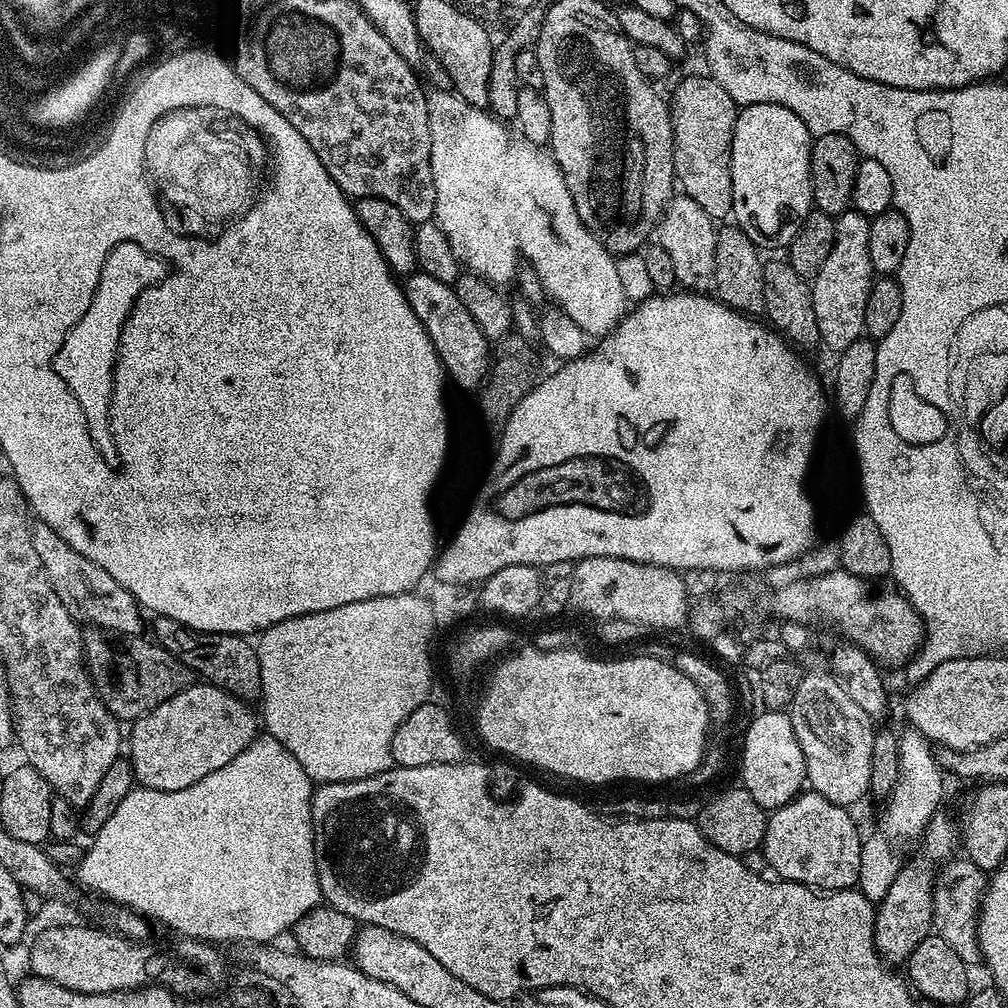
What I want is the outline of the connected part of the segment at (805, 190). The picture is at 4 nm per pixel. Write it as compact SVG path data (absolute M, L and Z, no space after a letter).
M750 104L739 109L732 139L732 193L734 206L732 216L735 227L740 228L761 249L775 244L787 246L798 234L802 222L813 211L810 158L813 137L798 114L783 104Z

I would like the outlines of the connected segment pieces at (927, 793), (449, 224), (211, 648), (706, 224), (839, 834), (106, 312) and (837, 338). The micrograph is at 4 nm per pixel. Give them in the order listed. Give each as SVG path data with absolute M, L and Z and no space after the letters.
M909 727L908 732L900 732L898 739L900 741L900 773L896 782L896 788L886 798L888 804L884 808L884 813L880 816L880 832L889 840L890 843L896 844L899 840L912 840L922 837L931 816L941 807L940 799L944 796L944 779L945 773L942 771L940 764L937 763L933 745L927 740L917 728Z
M429 87L426 98L434 219L442 234L446 234L450 250L454 250L461 265L471 275L480 276L493 286L504 286L507 280L516 276L516 255L519 252L528 264L536 260L536 212L572 212L574 198L551 154L529 140L512 140L511 134L504 129L507 127L492 112L467 104L455 91L445 88Z
M156 616L151 621L150 632L155 643L167 652L171 652L182 661L197 677L203 678L209 684L216 684L226 690L231 696L239 696L245 702L252 702L260 696L260 653L254 647L251 639L234 632L195 632L184 624L174 622L174 618Z
M676 194L664 205L664 212L658 225L658 242L664 247L666 254L670 254L676 282L681 289L704 294L709 291L708 287L713 287L717 231L717 225L708 217L706 210L702 210L702 206L694 202L694 198Z
M811 790L801 791L800 795L793 798L789 804L775 809L767 817L762 843L765 865L769 869L773 868L776 871L773 873L779 879L814 888L817 892L840 892L843 888L856 888L858 870L865 849L860 845L860 832L848 812L851 811L845 805L830 802L822 798L822 794Z
M120 243L108 252L103 264L92 308L92 420L87 422L88 432L99 452L112 452L107 462L115 463L119 456L109 426L109 408L113 392L113 370L116 364L117 348L120 345L121 330L132 311L133 302L152 284L163 281L166 276L165 263L152 252L136 243Z
M849 210L835 217L835 221L834 246L830 246L830 254L826 262L822 262L822 270L818 270L818 274L811 277L810 287L820 344L833 348L833 353L839 354L846 350L846 346L850 346L850 342L865 335L863 319L874 273L870 262L869 217L861 212Z

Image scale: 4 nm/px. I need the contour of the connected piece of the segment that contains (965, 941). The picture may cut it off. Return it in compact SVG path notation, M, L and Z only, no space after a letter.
M956 859L945 861L935 876L932 930L957 952L958 957L965 962L967 967L974 968L974 965L979 965L983 961L980 944L977 942L975 923L979 920L988 876L980 867L974 866L972 860Z

